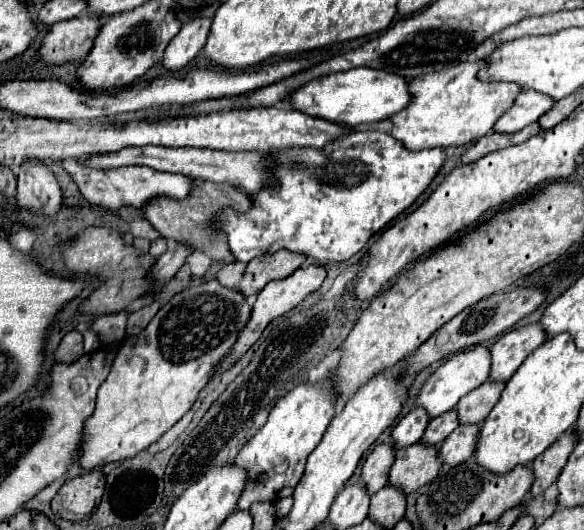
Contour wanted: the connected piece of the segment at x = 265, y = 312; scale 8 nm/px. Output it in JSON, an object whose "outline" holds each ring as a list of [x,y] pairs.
{"outline":[[[311,263],[307,267],[299,267],[295,269],[295,273],[291,273],[289,277],[285,279],[279,279],[279,281],[273,281],[273,283],[267,283],[257,299],[255,299],[255,305],[253,305],[253,315],[251,315],[251,323],[247,323],[247,331],[243,331],[243,335],[239,335],[239,343],[235,343],[235,351],[231,351],[231,355],[227,355],[227,361],[223,361],[223,367],[219,367],[219,371],[227,369],[231,363],[235,363],[261,335],[261,331],[279,315],[285,315],[287,311],[291,311],[293,307],[297,307],[309,293],[317,291],[323,283],[323,279],[327,277],[327,271],[323,265],[317,265],[317,263]]]}

